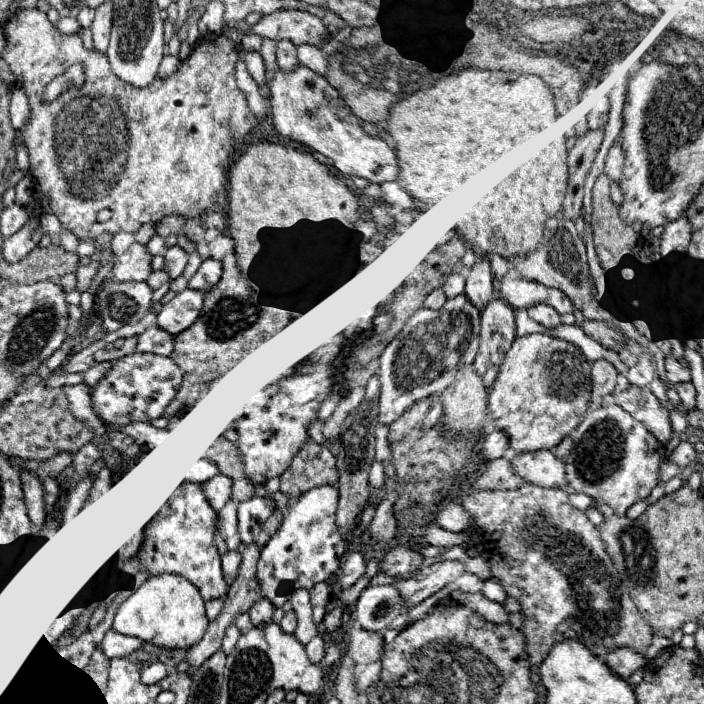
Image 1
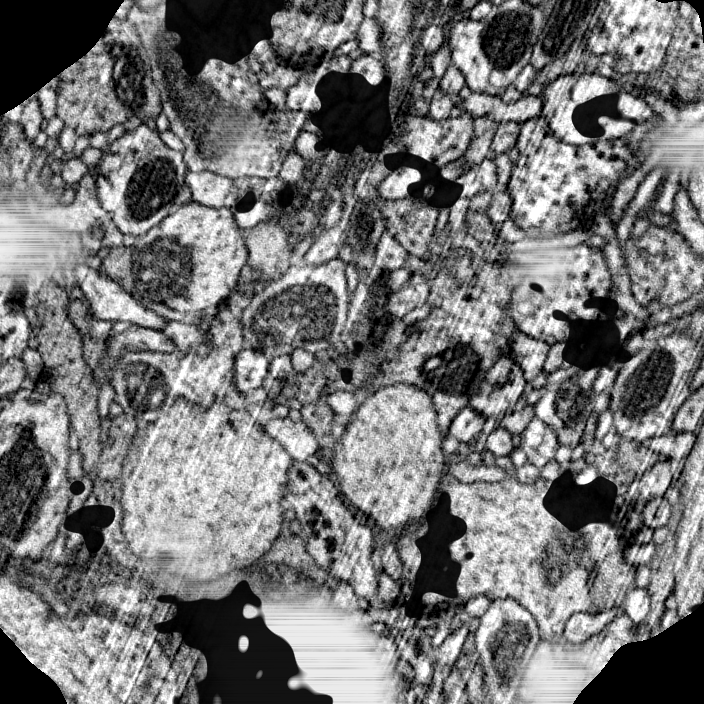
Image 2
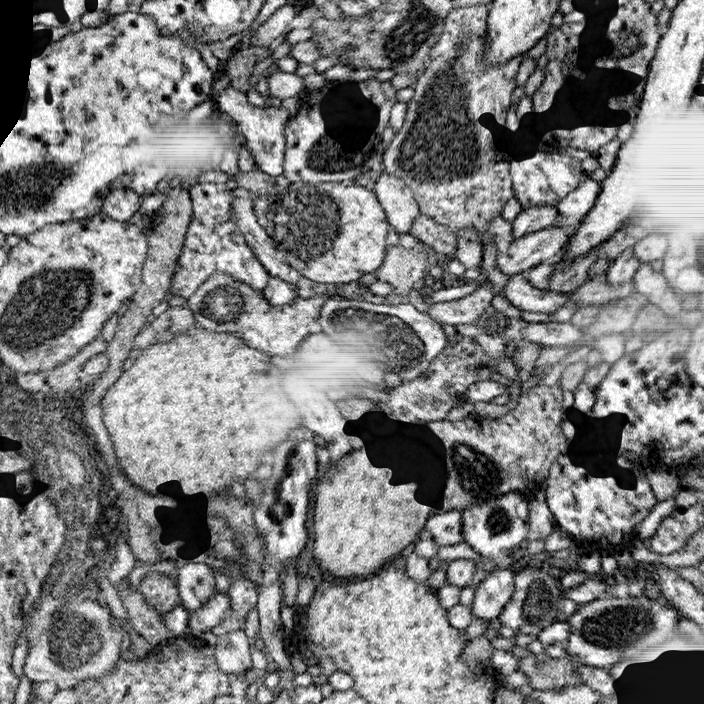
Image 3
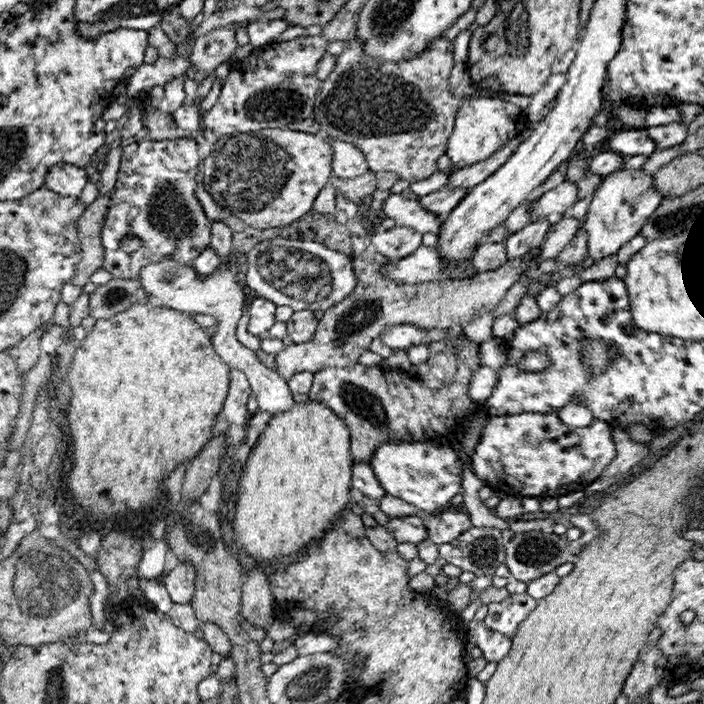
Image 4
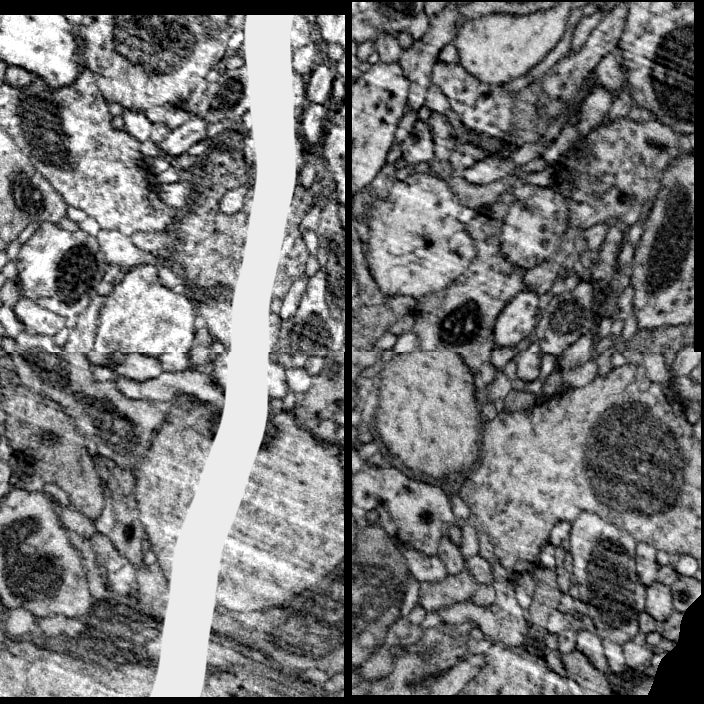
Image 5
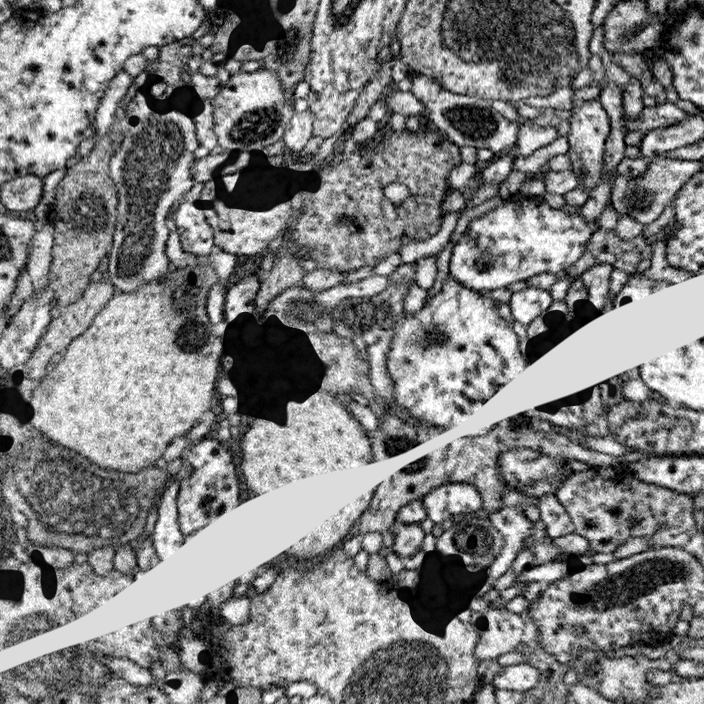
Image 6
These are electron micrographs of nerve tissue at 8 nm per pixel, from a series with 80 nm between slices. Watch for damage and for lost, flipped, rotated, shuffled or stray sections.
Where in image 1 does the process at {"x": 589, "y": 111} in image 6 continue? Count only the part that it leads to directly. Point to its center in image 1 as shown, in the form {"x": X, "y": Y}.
{"x": 259, "y": 661}

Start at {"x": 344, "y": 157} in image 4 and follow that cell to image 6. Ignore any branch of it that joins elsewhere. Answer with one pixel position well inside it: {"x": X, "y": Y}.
{"x": 300, "y": 129}

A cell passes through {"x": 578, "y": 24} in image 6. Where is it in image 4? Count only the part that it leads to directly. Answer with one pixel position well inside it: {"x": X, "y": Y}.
{"x": 535, "y": 24}

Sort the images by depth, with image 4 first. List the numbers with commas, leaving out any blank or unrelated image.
4, 3, 2, 1, 5, 6

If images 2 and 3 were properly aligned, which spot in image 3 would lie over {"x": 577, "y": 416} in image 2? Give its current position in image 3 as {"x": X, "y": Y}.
{"x": 547, "y": 602}

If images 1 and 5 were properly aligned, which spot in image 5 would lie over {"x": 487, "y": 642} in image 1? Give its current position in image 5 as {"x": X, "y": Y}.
{"x": 131, "y": 78}

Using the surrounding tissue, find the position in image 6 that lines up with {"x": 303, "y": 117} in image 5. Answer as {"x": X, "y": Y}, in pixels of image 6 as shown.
{"x": 482, "y": 166}

